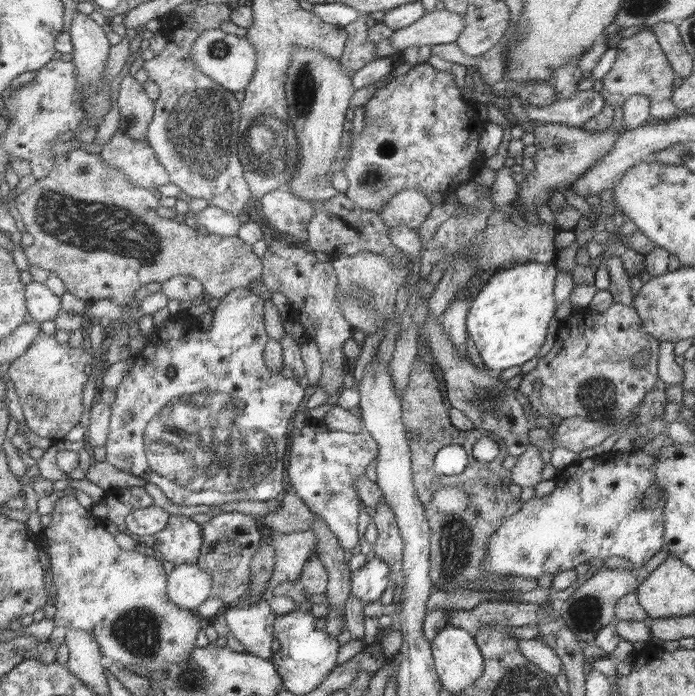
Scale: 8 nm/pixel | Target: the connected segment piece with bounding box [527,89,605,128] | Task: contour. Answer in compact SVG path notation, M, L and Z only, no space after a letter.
M589 89L576 91L569 99L560 99L550 105L529 105L527 115L532 121L578 128L600 114L604 105L599 91Z

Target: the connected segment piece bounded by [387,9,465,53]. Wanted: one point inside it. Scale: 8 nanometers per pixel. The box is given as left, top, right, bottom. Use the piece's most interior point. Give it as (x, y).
(441, 26)

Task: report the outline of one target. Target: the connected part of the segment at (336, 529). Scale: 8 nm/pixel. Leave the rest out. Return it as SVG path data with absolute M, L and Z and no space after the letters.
M309 421L299 430L294 431L287 458L286 474L290 477L296 496L299 496L313 514L317 514L326 522L328 529L341 542L346 551L351 571L361 569L367 562L364 557L357 555L358 522L361 517L361 497L355 487L355 478L364 474L366 468L376 462L379 456L378 442L370 433L331 431L324 424L312 426Z

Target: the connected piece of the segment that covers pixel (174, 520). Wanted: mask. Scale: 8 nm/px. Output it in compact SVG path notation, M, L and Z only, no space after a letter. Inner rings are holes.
M171 515L166 528L156 534L139 540L153 548L166 562L174 566L194 564L201 556L204 534L202 526L184 515Z

